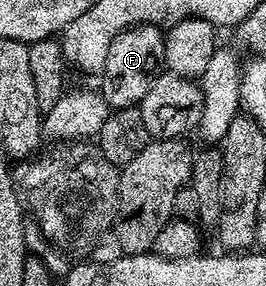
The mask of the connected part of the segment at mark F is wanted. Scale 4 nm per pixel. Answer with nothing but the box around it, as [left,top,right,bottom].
[98,26,165,110]

